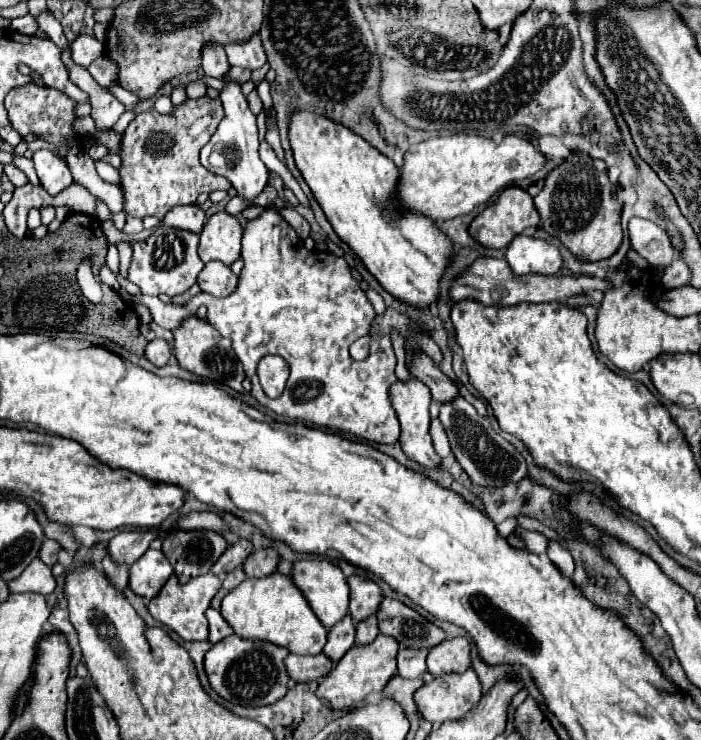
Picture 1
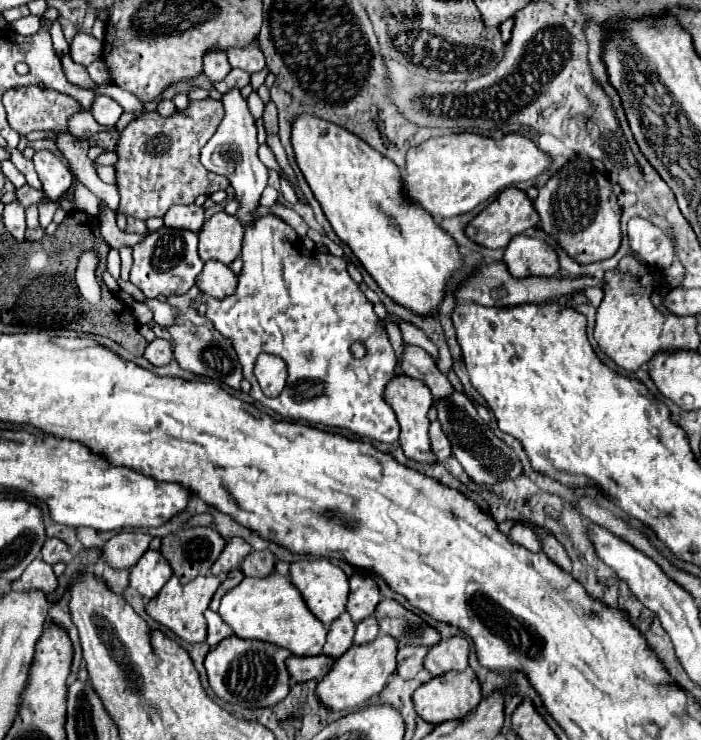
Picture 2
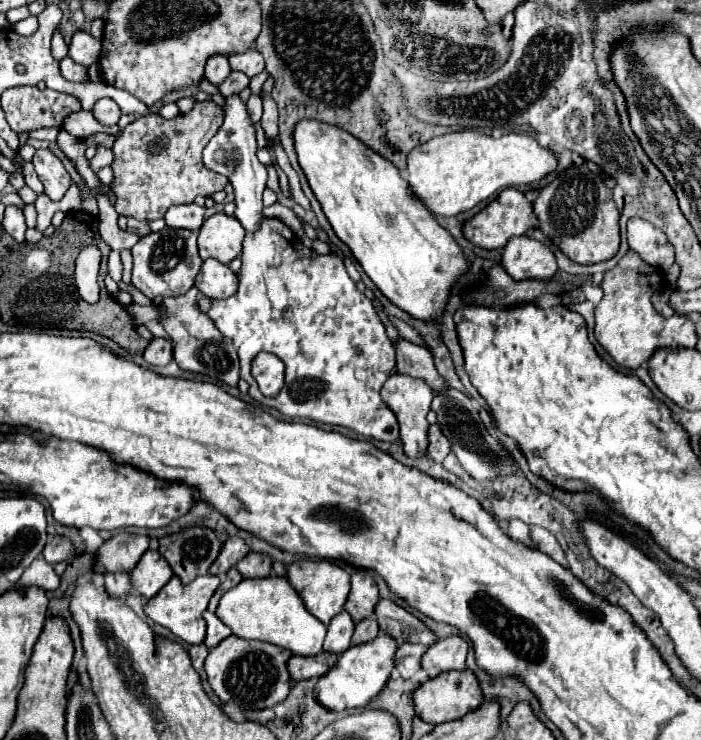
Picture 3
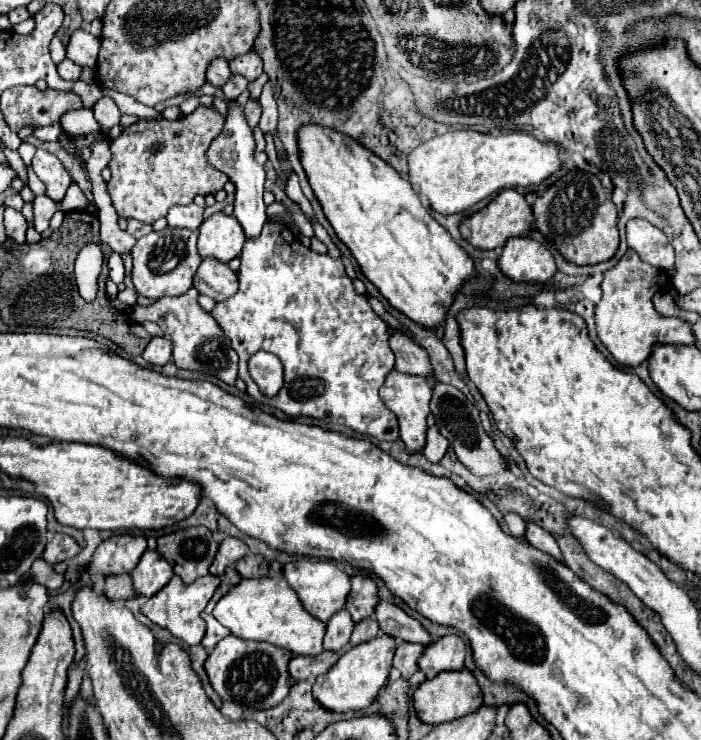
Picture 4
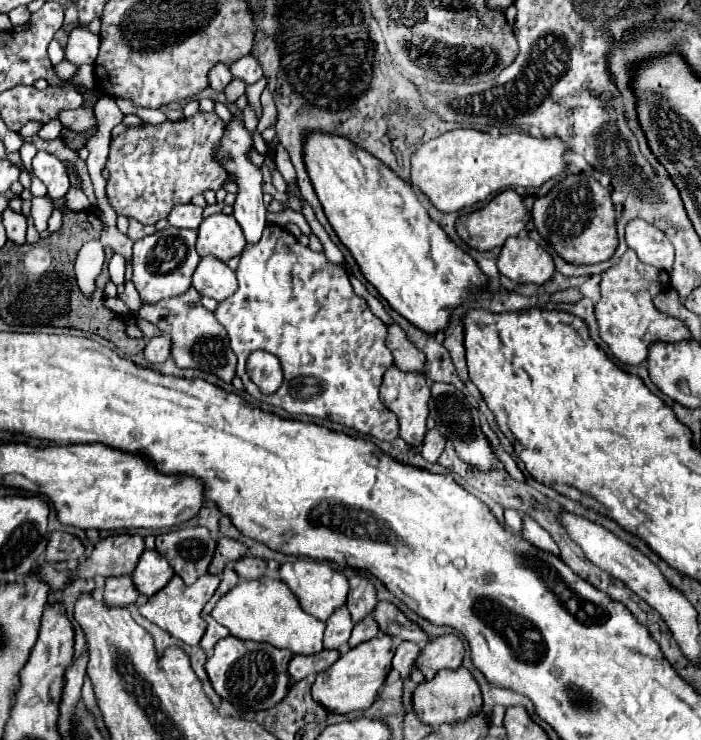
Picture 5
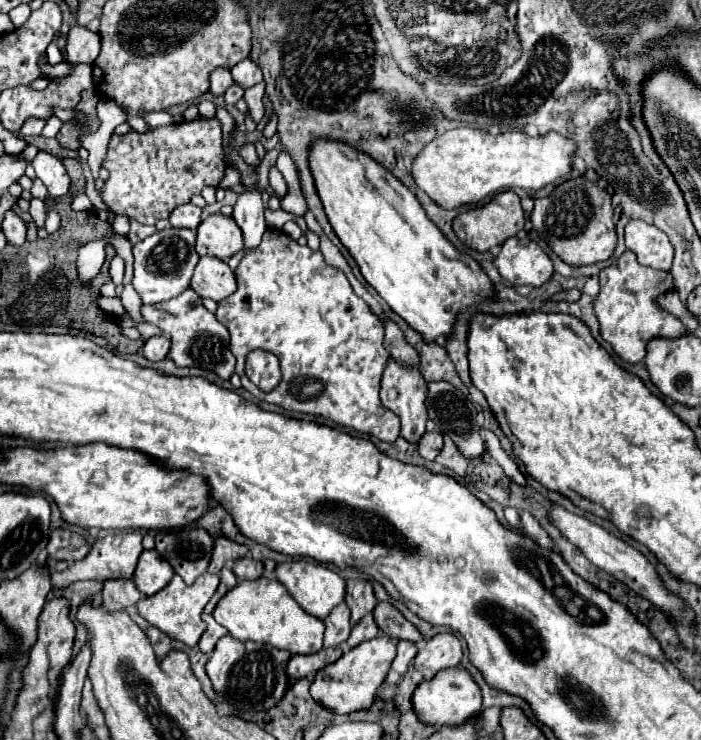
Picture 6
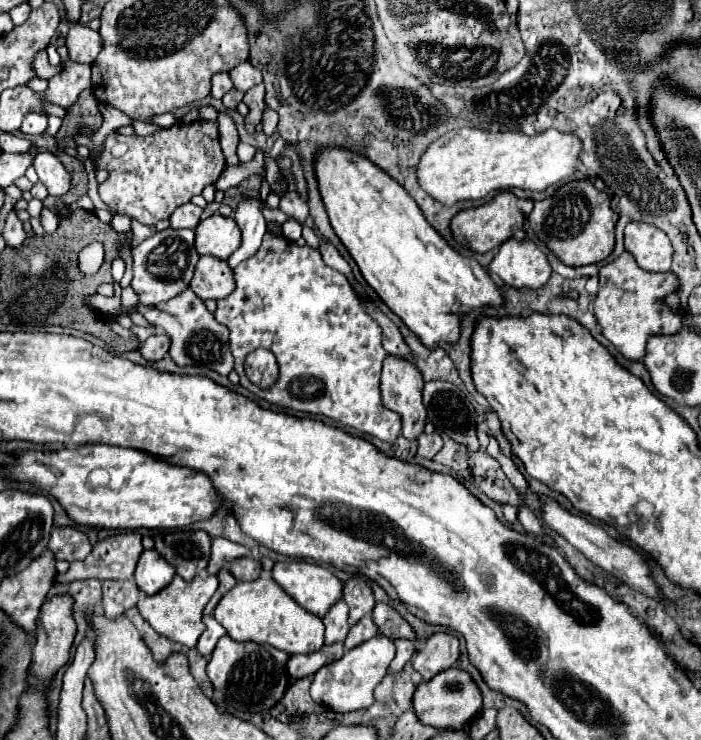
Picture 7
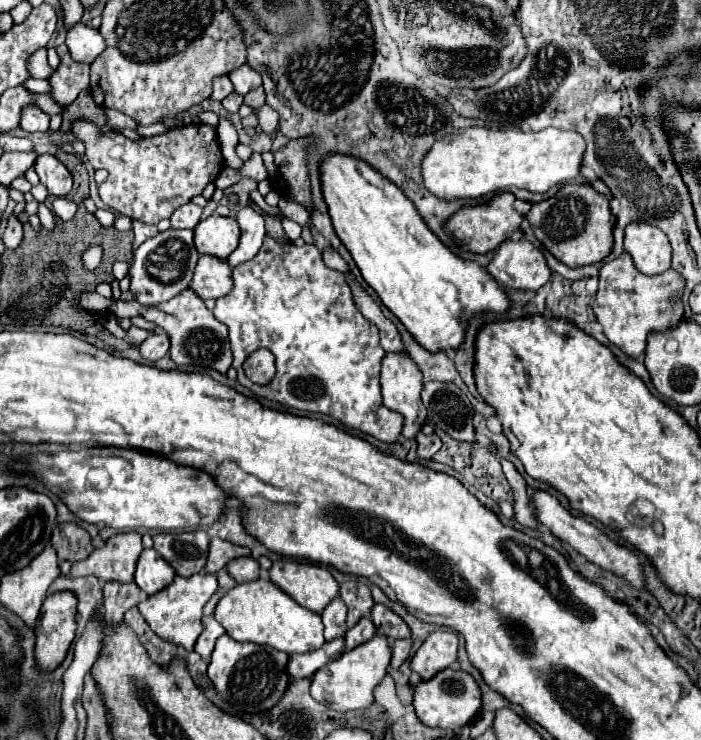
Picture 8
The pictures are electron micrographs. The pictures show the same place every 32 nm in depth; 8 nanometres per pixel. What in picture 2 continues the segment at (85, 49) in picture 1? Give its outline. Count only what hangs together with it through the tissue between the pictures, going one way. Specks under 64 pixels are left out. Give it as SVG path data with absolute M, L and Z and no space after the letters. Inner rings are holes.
M76 34L70 44L70 56L76 64L90 66L94 60L102 56L102 42L90 34Z

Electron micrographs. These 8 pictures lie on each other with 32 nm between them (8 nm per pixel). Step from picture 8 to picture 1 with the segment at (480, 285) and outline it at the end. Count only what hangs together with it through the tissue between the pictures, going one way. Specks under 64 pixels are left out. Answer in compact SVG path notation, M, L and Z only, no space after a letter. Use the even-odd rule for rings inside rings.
M294 112L290 116L288 136L290 136L296 168L300 170L302 178L310 186L314 198L324 210L334 232L360 256L364 266L376 276L376 280L384 286L384 290L420 308L426 308L430 306L430 302L438 300L440 278L448 268L448 258L454 254L454 248L452 248L452 242L434 226L434 222L420 214L412 214L412 212L402 214L394 224L388 224L382 218L382 208L392 200L392 192L396 190L396 182L398 182L396 164L388 156L372 148L362 136L352 134L350 128L344 128L342 124L328 120L326 116L320 116L320 114Z

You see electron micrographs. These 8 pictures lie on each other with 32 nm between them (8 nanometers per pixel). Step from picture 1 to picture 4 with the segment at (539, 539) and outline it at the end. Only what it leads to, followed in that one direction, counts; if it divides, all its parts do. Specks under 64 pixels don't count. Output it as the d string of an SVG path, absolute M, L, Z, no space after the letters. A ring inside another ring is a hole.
M508 514L506 518L506 524L508 524L508 532L512 534L512 536L516 536L516 538L526 538L526 522L520 518L520 516L516 516L516 514Z

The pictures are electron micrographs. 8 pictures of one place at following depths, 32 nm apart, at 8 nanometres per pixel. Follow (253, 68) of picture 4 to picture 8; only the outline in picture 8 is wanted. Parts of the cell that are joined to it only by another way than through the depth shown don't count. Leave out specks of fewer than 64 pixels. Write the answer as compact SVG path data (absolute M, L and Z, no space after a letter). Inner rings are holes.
M242 64L240 68L232 70L228 76L230 76L232 84L234 84L234 90L240 92L242 96L248 94L252 88L258 88L258 86L262 84L262 76L260 76L260 72L248 68L248 64Z

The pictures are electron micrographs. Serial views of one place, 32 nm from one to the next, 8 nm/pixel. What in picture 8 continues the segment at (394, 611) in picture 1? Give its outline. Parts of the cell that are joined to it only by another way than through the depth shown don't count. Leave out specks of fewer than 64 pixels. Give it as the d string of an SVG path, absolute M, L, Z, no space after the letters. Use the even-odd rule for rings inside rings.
M374 604L370 616L378 628L378 634L382 634L386 638L394 638L394 640L396 638L410 638L408 624L396 612L392 612L388 606Z

